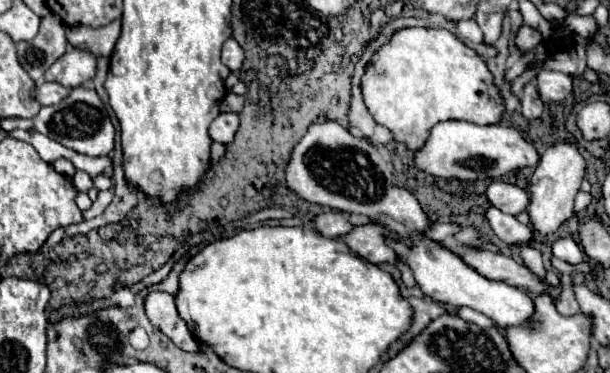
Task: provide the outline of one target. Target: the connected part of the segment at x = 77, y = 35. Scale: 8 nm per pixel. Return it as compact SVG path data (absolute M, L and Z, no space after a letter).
M120 19L98 29L84 27L84 25L66 27L68 43L76 49L90 51L94 57L110 57L118 37L120 37Z

